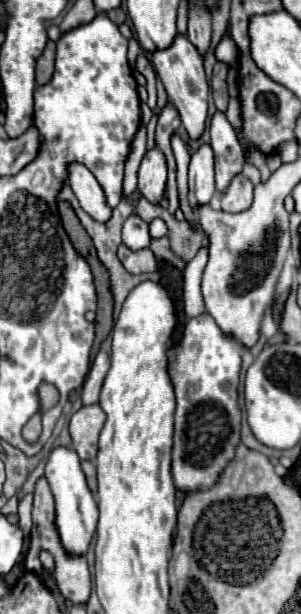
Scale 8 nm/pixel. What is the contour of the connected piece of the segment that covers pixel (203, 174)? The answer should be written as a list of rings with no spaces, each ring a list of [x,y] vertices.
[[[202,145],[190,159],[188,173],[188,201],[196,211],[208,205],[214,195],[214,155],[210,145]]]

